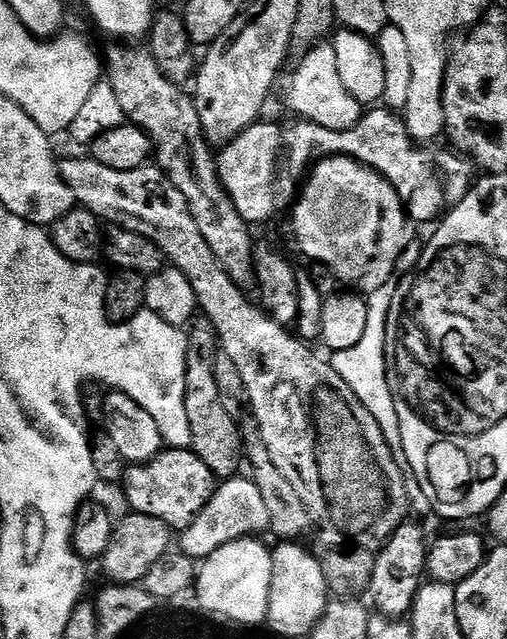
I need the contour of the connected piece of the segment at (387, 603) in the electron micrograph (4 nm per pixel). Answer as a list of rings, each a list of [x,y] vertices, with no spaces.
[[[404,521],[391,534],[390,539],[378,548],[373,565],[373,581],[369,592],[370,602],[375,602],[374,610],[390,619],[401,619],[411,614],[411,606],[427,575],[428,540],[423,540],[423,531],[412,521]]]

